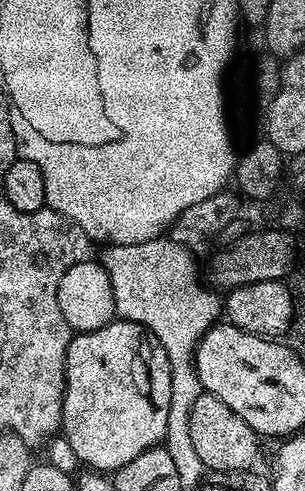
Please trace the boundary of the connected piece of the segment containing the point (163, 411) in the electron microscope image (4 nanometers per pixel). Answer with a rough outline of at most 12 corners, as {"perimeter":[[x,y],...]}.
{"perimeter":[[116,318],[73,335],[60,427],[114,474],[157,447],[170,362]]}

